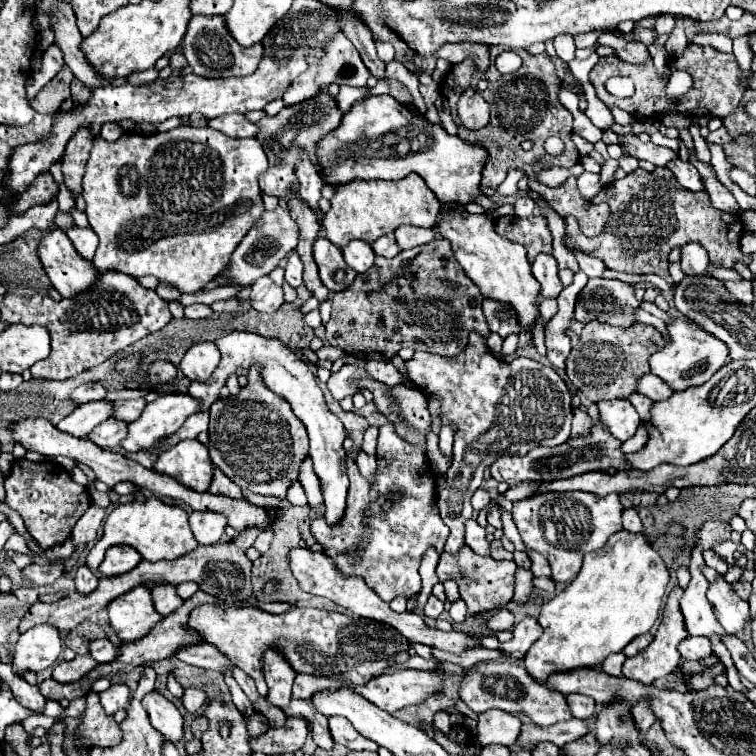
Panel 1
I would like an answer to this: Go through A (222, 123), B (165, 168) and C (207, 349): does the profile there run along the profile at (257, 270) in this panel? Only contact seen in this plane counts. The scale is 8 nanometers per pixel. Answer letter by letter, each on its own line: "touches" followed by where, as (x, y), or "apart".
A: apart
B: touches (241, 240)
C: apart

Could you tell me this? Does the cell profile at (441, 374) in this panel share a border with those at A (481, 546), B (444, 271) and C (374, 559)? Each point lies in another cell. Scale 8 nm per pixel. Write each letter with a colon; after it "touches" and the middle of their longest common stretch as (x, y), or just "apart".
A: touches (464, 531)
B: touches (456, 354)
C: touches (442, 520)

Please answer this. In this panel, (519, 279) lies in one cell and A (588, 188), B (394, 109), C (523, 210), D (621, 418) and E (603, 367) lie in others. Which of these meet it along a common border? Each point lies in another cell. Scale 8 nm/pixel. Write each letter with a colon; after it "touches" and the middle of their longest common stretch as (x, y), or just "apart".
A: apart
B: touches (453, 205)
C: apart
D: apart
E: apart

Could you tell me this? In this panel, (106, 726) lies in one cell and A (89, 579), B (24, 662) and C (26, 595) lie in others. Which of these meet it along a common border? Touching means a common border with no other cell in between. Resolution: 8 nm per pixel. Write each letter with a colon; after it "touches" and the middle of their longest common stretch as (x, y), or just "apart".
A: apart
B: apart
C: apart

